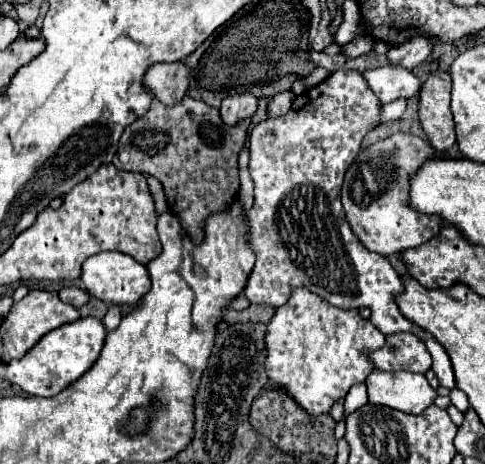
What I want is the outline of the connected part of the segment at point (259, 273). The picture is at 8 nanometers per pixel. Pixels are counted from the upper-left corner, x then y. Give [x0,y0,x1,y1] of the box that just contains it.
[245,71,455,389]

